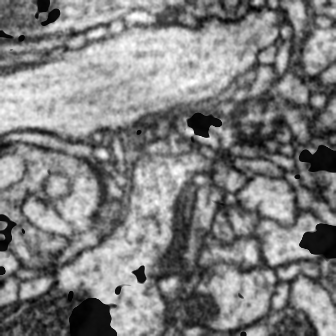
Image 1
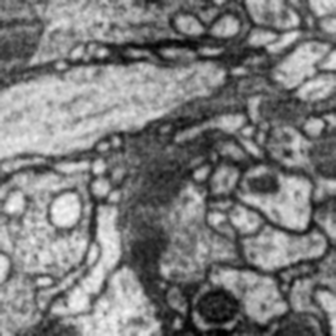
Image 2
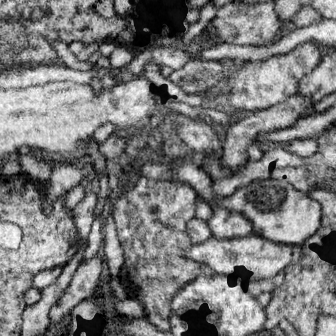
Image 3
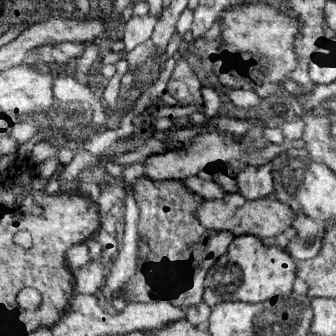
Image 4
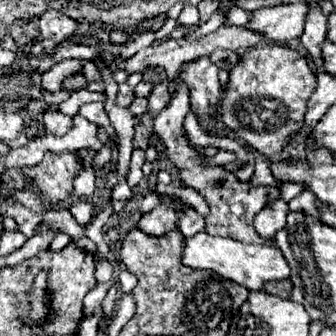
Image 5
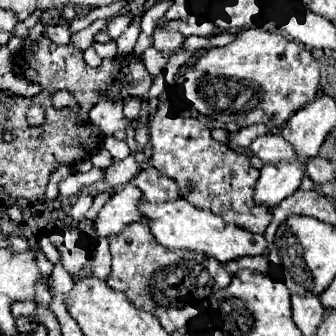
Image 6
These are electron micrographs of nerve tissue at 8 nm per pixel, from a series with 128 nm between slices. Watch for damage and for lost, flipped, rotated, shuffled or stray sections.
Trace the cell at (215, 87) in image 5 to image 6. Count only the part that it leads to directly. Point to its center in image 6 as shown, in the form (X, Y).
(164, 42)

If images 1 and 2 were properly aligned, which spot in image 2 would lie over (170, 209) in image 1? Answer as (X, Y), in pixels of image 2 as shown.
(171, 213)

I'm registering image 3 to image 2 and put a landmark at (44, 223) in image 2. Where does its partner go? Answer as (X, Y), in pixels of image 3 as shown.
(37, 225)

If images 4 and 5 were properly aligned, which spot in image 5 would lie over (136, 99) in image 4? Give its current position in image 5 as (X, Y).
(154, 141)

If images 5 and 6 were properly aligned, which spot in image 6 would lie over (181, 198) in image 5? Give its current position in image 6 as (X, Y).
(169, 177)

